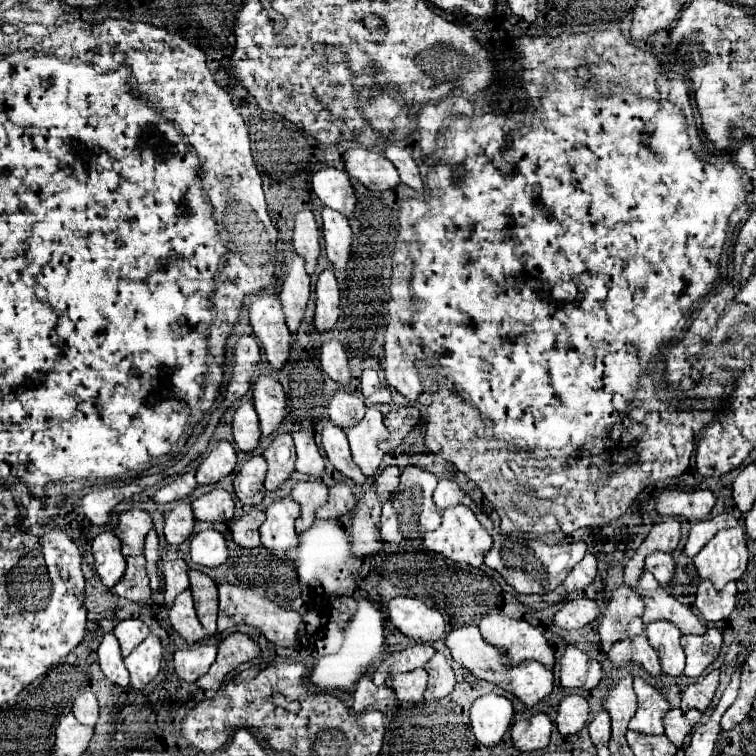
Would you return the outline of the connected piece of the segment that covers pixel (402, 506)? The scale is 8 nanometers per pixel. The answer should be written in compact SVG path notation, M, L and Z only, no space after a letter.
M405 466L401 472L401 482L393 496L383 504L381 512L381 540L385 542L403 542L411 538L421 538L427 530L435 530L441 524L441 514L433 502L433 490L437 486L435 474L419 468L419 466Z

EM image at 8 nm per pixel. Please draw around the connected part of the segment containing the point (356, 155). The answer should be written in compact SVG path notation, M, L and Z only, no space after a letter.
M349 148L343 154L345 170L369 190L395 188L401 180L397 168L379 152L369 148Z

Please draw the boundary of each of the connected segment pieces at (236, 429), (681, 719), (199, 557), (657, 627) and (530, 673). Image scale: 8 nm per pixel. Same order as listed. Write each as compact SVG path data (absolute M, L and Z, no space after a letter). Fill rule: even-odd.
M243 402L233 414L233 438L239 450L251 452L259 446L261 430L257 426L257 412L251 402Z
M671 708L665 716L663 716L663 724L665 724L665 734L667 738L681 748L681 744L685 742L685 736L693 730L693 726L701 720L701 712L699 710L687 710L683 712L681 708Z
M207 528L191 538L191 560L203 566L219 566L227 560L227 544L219 530Z
M657 620L651 622L645 628L651 646L657 650L661 668L669 676L681 676L685 668L685 654L679 644L679 628L675 624L669 624L667 620Z
M465 624L465 626L459 626L459 628L451 630L451 634L445 638L445 644L451 650L451 656L461 666L471 670L477 678L493 682L493 684L501 686L503 690L515 694L529 708L535 706L541 698L545 698L553 688L553 672L549 668L545 668L541 662L521 662L521 664L515 664L515 666L507 666L503 662L505 654L499 648L493 648L489 642L485 642L479 628L473 626L473 624Z

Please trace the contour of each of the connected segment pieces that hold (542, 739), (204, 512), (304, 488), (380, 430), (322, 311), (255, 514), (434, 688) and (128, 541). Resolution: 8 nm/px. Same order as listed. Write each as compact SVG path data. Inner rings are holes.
M535 712L517 720L511 728L513 746L521 752L531 752L545 748L551 736L551 720L547 712Z
M213 488L211 492L193 500L193 516L203 522L227 522L233 518L233 496L223 488Z
M305 480L297 482L291 488L291 496L301 504L301 516L297 518L297 532L307 530L315 520L315 510L327 502L327 486L317 480Z
M367 406L365 416L353 428L345 428L343 432L347 434L347 440L351 444L355 464L365 476L373 476L385 456L377 444L389 438L387 428L383 426L381 412L375 406Z
M325 268L315 286L315 326L317 330L331 330L339 318L339 286L331 268Z
M251 508L247 514L243 514L239 520L233 522L233 526L231 526L233 540L245 548L259 546L259 526L263 520L265 520L263 510Z
M437 652L423 668L429 674L425 700L441 700L443 696L447 696L453 690L455 686L453 670L449 666L449 660L441 652Z
M133 508L119 514L119 524L115 526L115 534L121 542L123 556L137 556L143 552L143 540L147 532L153 528L151 516L145 510Z

